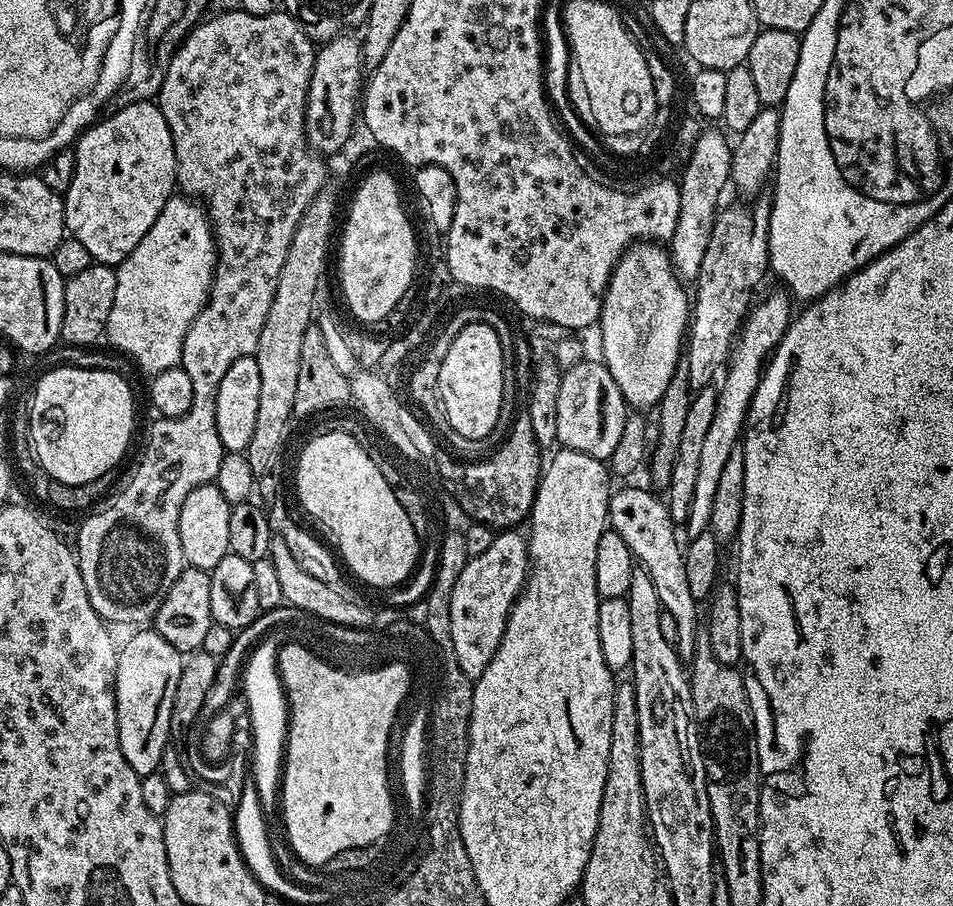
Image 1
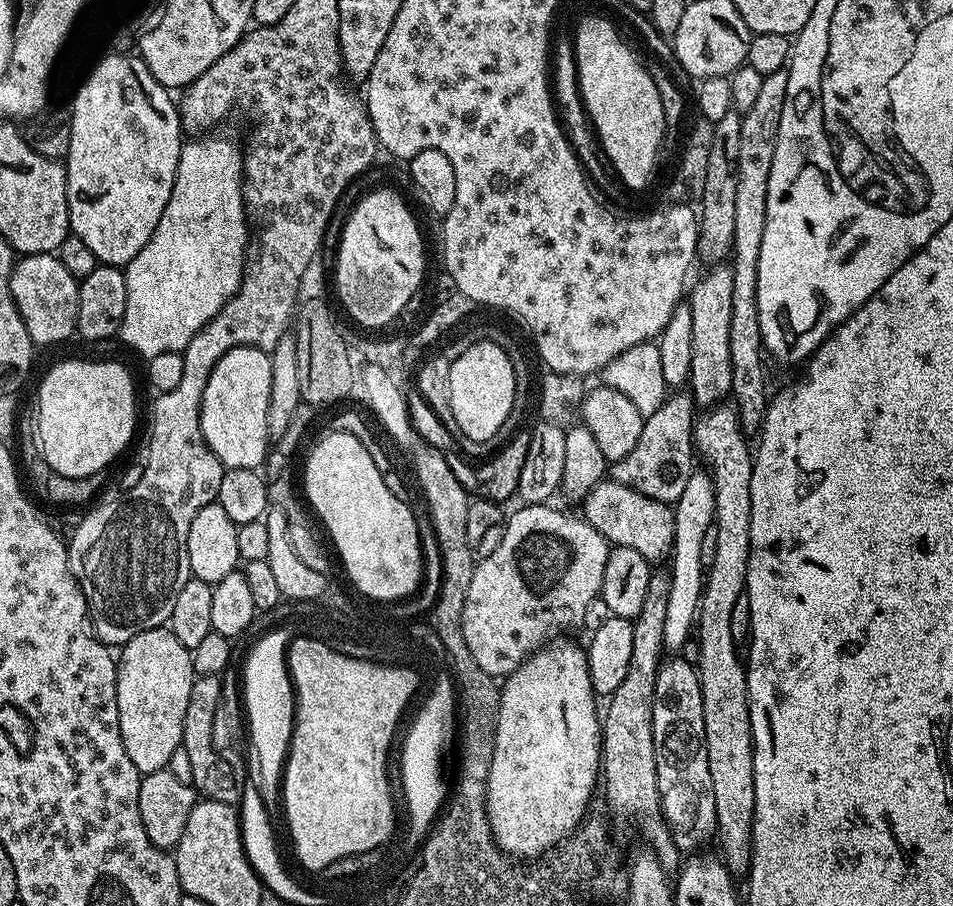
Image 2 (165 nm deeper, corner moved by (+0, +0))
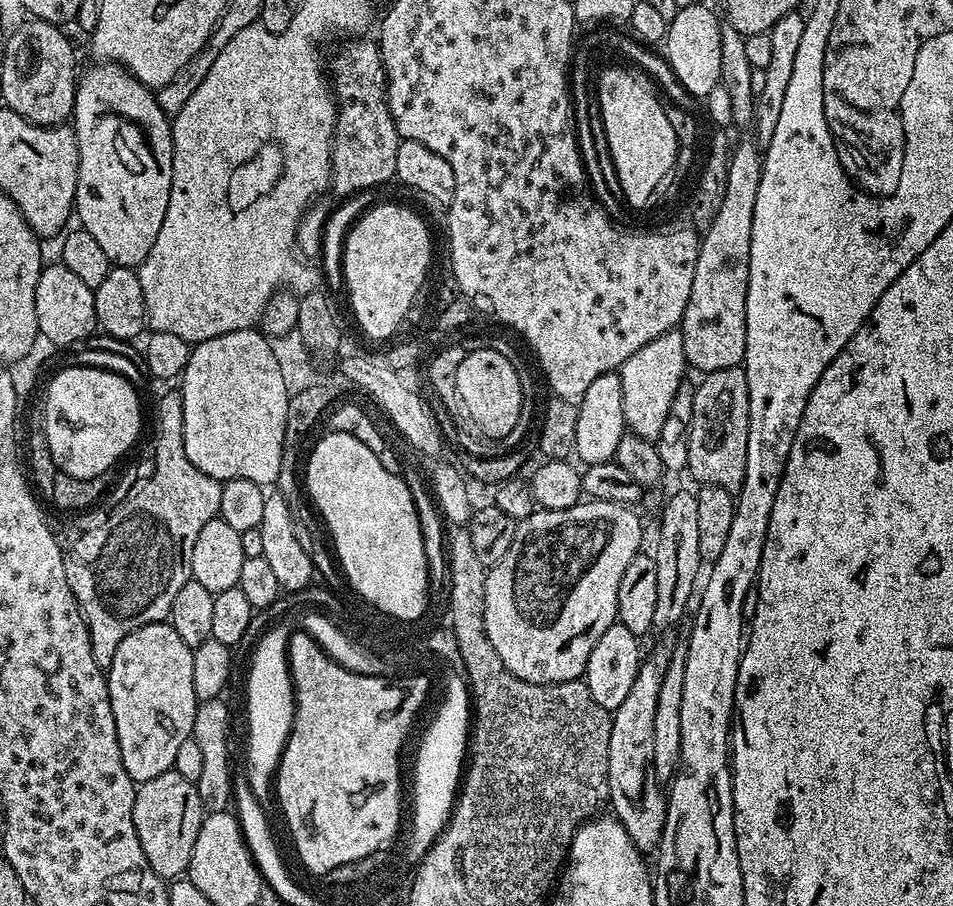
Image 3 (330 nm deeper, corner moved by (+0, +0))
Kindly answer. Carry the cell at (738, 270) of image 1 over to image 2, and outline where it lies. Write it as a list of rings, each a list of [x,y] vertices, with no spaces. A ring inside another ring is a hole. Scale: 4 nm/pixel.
[[[680,390],[669,395],[661,408],[644,418],[642,434],[638,434],[634,450],[630,450],[626,458],[611,461],[611,479],[617,480],[622,486],[630,486],[630,490],[638,490],[638,494],[646,494],[646,498],[654,498],[669,506],[675,505],[676,500],[682,498],[682,490],[694,471],[692,408],[694,401],[687,391]]]

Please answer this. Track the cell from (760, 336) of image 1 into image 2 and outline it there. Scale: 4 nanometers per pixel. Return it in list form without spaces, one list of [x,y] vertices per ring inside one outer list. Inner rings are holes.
[[[694,470],[690,474],[686,486],[682,490],[682,498],[678,498],[672,508],[674,518],[674,542],[670,553],[672,568],[668,572],[670,578],[670,599],[666,602],[666,622],[662,622],[662,638],[664,647],[669,653],[676,654],[687,640],[693,635],[696,622],[696,612],[700,609],[700,595],[704,589],[704,578],[706,569],[702,566],[702,537],[706,535],[706,530],[714,526],[716,515],[714,514],[714,482],[707,471]]]

